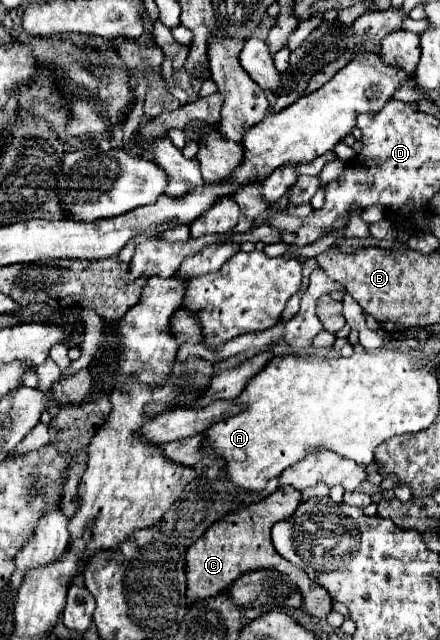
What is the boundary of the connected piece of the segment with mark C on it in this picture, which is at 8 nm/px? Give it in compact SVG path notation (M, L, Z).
M284 487L278 489L276 493L272 493L270 497L266 497L264 501L252 503L248 507L244 507L242 511L234 511L230 513L226 519L214 523L202 539L198 539L188 551L186 551L186 577L188 577L188 603L192 605L194 601L218 595L222 591L226 591L232 581L236 581L240 575L248 573L248 571L256 571L256 569L276 569L284 575L290 575L294 579L298 579L298 589L302 595L302 605L300 609L306 611L312 617L320 617L326 619L328 613L332 611L332 599L326 593L326 589L322 589L320 585L316 585L314 581L308 579L308 575L294 567L290 561L284 561L284 557L280 557L272 545L270 539L270 529L274 523L288 519L294 515L296 507L300 503L300 491L296 491L294 487Z

